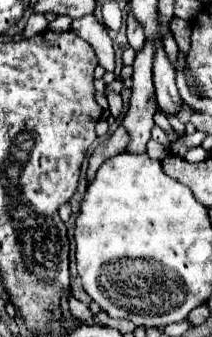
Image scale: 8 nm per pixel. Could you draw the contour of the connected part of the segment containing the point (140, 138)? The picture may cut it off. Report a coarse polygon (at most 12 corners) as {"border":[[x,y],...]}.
{"border":[[156,46],[136,52],[132,96],[122,120],[128,152],[142,154],[154,126]]}

